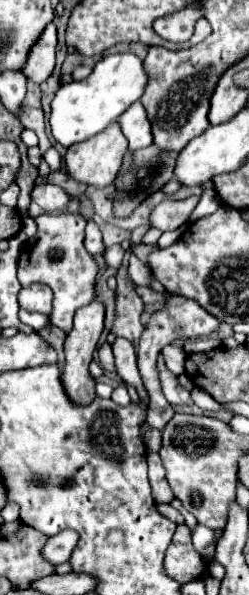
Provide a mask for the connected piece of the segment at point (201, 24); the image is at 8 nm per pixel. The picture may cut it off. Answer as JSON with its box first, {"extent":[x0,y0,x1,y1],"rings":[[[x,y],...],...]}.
{"extent":[185,19,211,47],"rings":[[[199,19],[199,21],[195,23],[195,33],[193,33],[193,37],[191,37],[189,41],[185,41],[185,47],[189,47],[189,45],[197,45],[197,43],[203,41],[209,33],[211,33],[211,25],[209,25],[209,21],[207,21],[207,19]]]}

